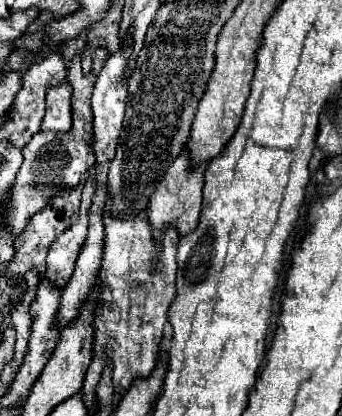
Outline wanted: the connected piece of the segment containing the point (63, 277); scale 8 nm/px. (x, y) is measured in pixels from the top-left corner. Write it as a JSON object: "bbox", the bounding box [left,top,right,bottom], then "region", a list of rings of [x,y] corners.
{"bbox":[46,168,96,286],"region":[[[90,168],[86,172],[84,188],[82,188],[82,202],[80,202],[80,216],[76,224],[60,234],[48,252],[48,270],[46,278],[50,282],[56,282],[58,286],[66,286],[70,276],[74,274],[74,264],[78,258],[78,252],[86,240],[86,230],[88,230],[88,208],[90,208],[90,198],[94,192],[94,180],[96,180],[96,168]]]}

